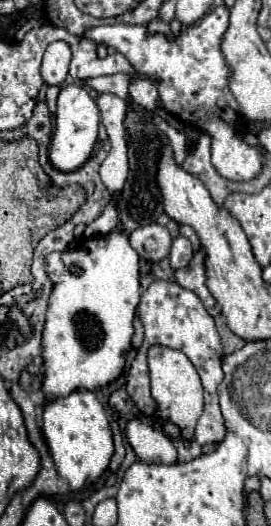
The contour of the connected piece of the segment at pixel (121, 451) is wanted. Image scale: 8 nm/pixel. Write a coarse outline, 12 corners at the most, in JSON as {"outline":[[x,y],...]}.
{"outline":[[117,417],[111,419],[114,454],[110,469],[117,472],[124,457],[125,446]]}

